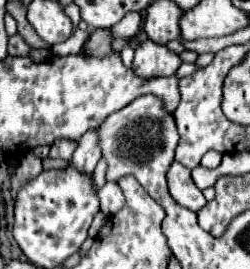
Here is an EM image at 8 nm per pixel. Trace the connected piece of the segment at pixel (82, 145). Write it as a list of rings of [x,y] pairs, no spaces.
[[[97,129],[93,131],[87,131],[81,139],[79,139],[79,145],[73,153],[73,161],[71,165],[77,167],[79,171],[83,173],[93,173],[95,165],[99,163],[101,159],[101,147],[99,147],[99,135],[97,135]]]

